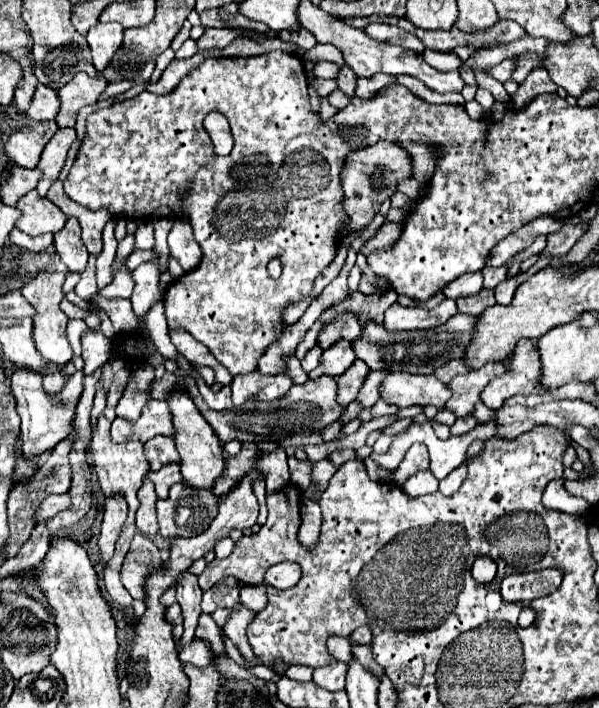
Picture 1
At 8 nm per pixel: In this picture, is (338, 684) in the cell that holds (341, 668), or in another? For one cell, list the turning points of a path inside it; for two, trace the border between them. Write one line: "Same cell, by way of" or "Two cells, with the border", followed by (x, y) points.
Same cell, by way of (341, 681)

